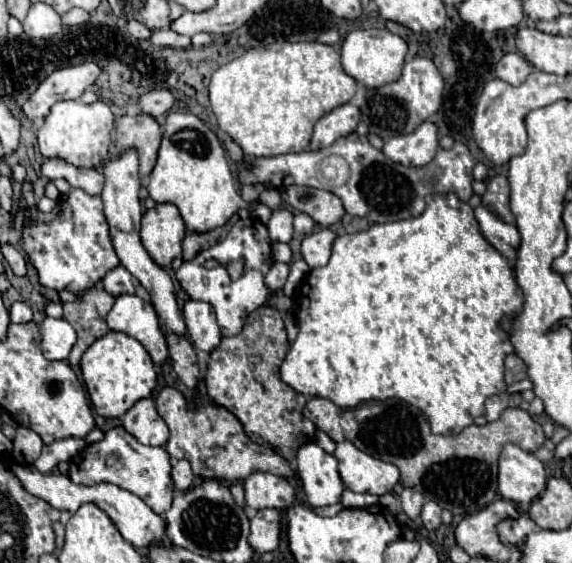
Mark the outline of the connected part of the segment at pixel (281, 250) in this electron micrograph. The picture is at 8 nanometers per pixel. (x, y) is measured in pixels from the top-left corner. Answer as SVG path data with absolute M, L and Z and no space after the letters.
M274 242L274 244L272 244L272 256L274 256L274 260L278 260L278 262L290 262L290 260L292 260L290 246L288 246L288 244L280 244L280 242Z

